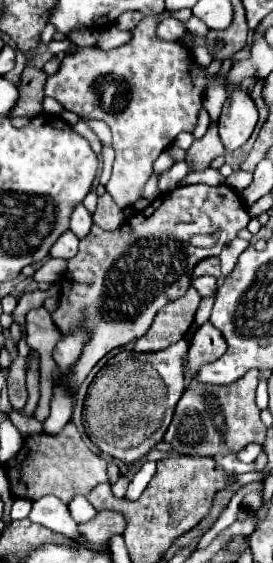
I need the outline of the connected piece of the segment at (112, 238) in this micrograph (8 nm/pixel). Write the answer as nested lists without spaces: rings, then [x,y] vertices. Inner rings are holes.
[[[187,185],[159,195],[147,209],[129,217],[115,231],[103,231],[93,225],[89,235],[81,239],[79,253],[69,259],[61,279],[61,303],[53,311],[53,323],[63,335],[69,335],[73,327],[85,323],[91,335],[69,373],[65,377],[61,373],[55,375],[57,387],[75,393],[101,357],[145,335],[157,311],[187,293],[195,263],[203,259],[203,253],[207,253],[207,257],[211,255],[209,249],[189,245],[189,235],[219,231],[219,239],[225,239],[227,245],[247,223],[247,209],[231,187]]]

